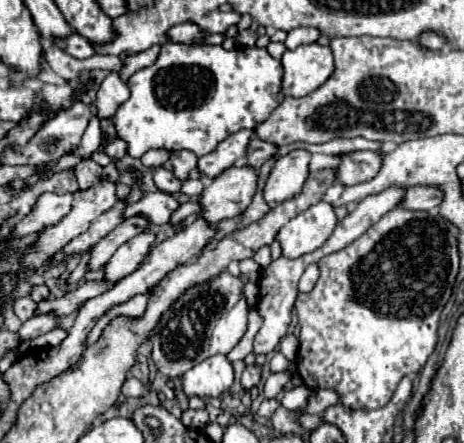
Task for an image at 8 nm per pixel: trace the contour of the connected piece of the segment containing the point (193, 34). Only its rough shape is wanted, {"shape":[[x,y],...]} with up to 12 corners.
{"shape":[[180,23],[168,31],[170,41],[192,45],[204,37],[194,23]]}

